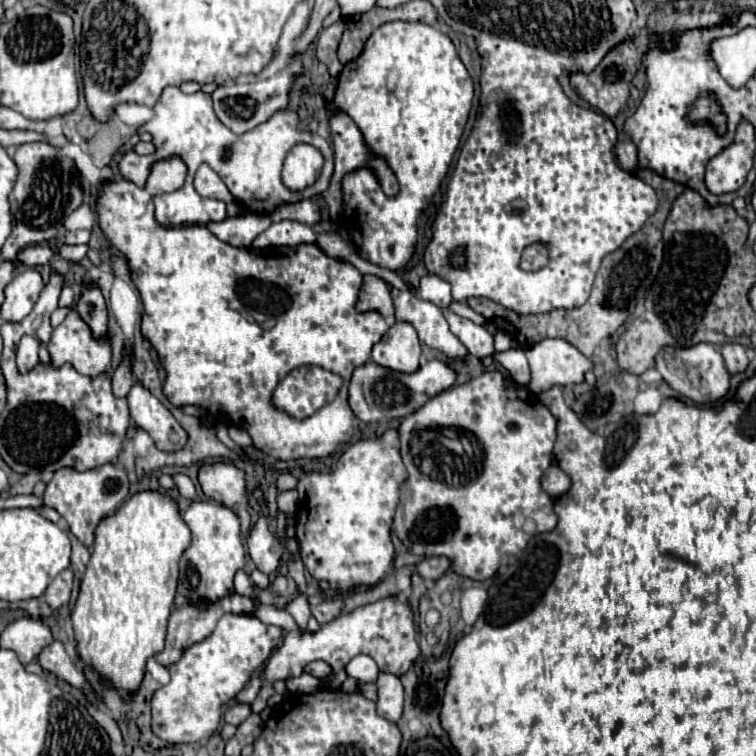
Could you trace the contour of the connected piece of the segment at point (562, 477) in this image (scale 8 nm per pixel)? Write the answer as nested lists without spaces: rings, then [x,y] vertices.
[[[552,464],[544,476],[542,476],[542,488],[546,494],[550,494],[552,498],[558,498],[560,494],[566,494],[570,490],[570,478],[564,470],[560,470],[560,466]]]

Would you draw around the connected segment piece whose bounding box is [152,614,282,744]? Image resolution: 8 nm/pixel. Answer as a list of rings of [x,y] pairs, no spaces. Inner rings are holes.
[[[224,614],[216,626],[216,630],[200,640],[198,644],[192,644],[188,650],[184,650],[182,658],[174,662],[168,670],[172,680],[162,686],[154,698],[152,698],[152,730],[156,736],[160,736],[166,742],[206,742],[218,728],[222,718],[222,704],[230,702],[252,678],[260,666],[266,664],[270,654],[282,644],[282,628],[262,624],[254,614]]]

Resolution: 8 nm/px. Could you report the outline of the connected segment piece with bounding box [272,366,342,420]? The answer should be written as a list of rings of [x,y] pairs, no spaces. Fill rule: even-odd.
[[[304,366],[304,384],[278,384],[272,394],[272,404],[292,418],[308,418],[338,394],[340,376],[318,368]]]

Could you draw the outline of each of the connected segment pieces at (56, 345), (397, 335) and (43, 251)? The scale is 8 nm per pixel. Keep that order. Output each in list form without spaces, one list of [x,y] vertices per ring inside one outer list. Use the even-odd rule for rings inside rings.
[[[74,310],[52,332],[48,342],[52,366],[72,364],[84,376],[98,376],[110,368],[110,346],[106,340],[94,340],[90,328],[78,318]]]
[[[394,322],[372,348],[372,362],[396,372],[416,372],[420,366],[420,342],[414,326],[408,322]]]
[[[30,246],[24,248],[22,252],[18,252],[18,260],[28,264],[28,266],[40,266],[40,264],[48,264],[54,256],[54,250],[50,246]]]

